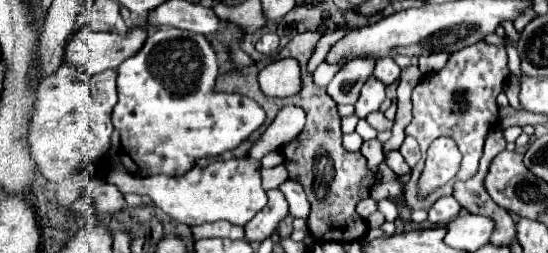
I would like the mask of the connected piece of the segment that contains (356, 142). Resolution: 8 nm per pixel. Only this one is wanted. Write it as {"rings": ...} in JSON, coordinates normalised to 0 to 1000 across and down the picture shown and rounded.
{"rings":[[[650,522],[626,534],[626,577],[630,593],[639,601],[655,597],[661,569],[662,553]]]}

